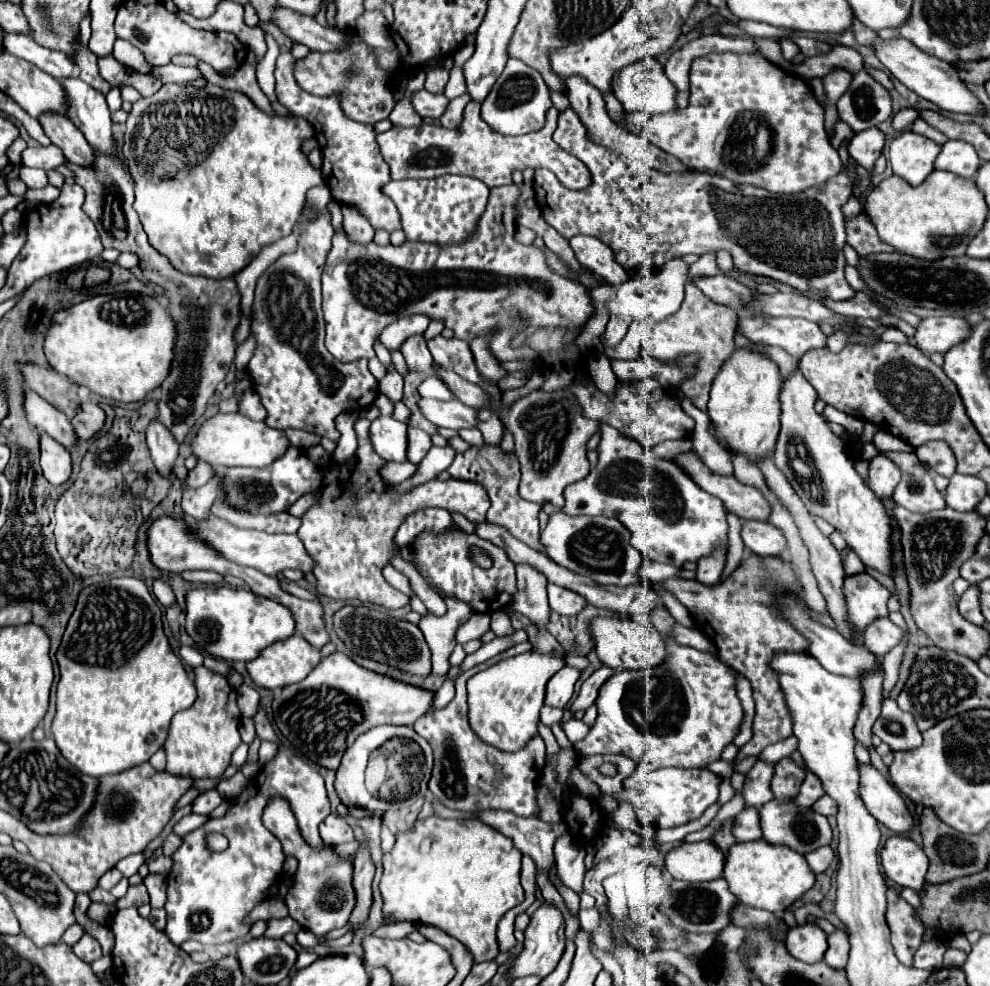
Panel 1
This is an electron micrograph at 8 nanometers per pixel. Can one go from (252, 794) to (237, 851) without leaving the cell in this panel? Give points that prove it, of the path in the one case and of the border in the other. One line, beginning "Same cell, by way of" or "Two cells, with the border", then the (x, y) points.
Same cell, by way of (242, 800)

